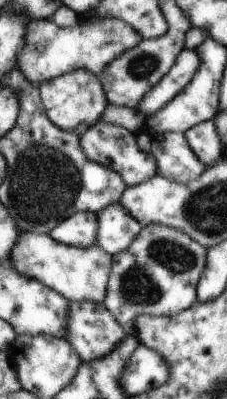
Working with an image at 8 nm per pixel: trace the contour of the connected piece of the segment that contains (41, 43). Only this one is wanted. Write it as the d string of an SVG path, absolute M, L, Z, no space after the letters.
M105 17L64 28L59 27L53 20L30 20L23 39L25 42L18 57L17 69L29 83L39 87L42 83L47 84L73 71L90 71L100 77L103 75L103 68L110 61L127 49L133 49L141 37L128 23Z

